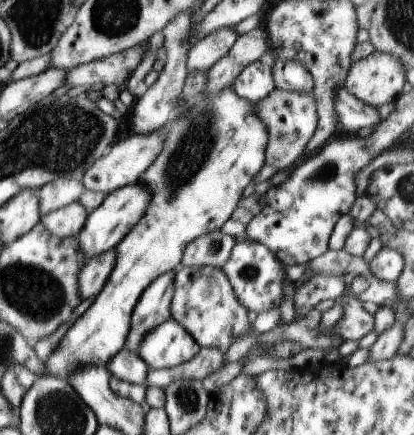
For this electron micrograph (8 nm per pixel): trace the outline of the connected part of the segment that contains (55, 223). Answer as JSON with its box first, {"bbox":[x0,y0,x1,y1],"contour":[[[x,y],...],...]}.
{"bbox":[41,201,89,238],"contour":[[[78,201],[41,217],[42,224],[52,235],[61,238],[76,237],[88,219],[89,213]]]}

